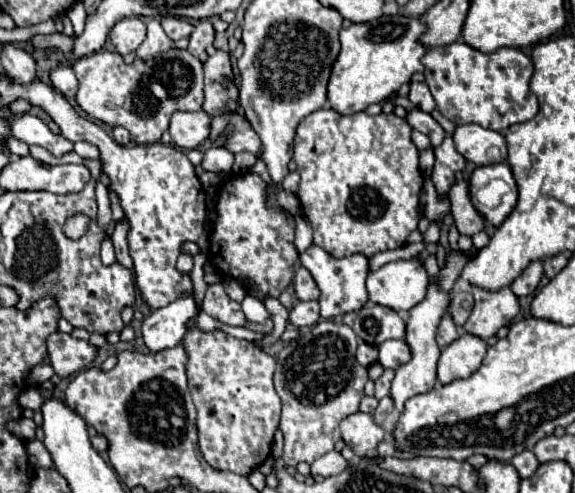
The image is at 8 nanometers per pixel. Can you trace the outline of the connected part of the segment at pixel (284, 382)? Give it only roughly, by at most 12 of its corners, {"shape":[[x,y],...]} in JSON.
{"shape":[[319,320],[283,346],[285,466],[335,448],[367,368],[355,336]]}

